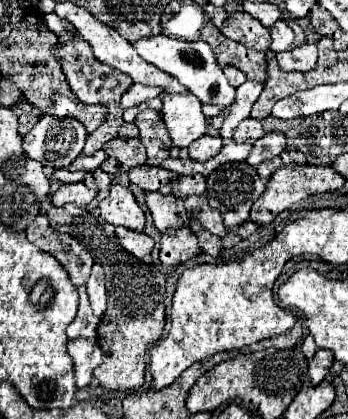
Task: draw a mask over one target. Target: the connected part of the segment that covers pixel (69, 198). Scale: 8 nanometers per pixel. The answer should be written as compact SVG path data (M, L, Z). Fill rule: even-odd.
M82 182L76 184L64 184L60 186L54 196L52 196L52 204L54 206L64 206L64 204L76 204L76 206L88 206L96 196L96 190L90 190L88 186L84 186Z

